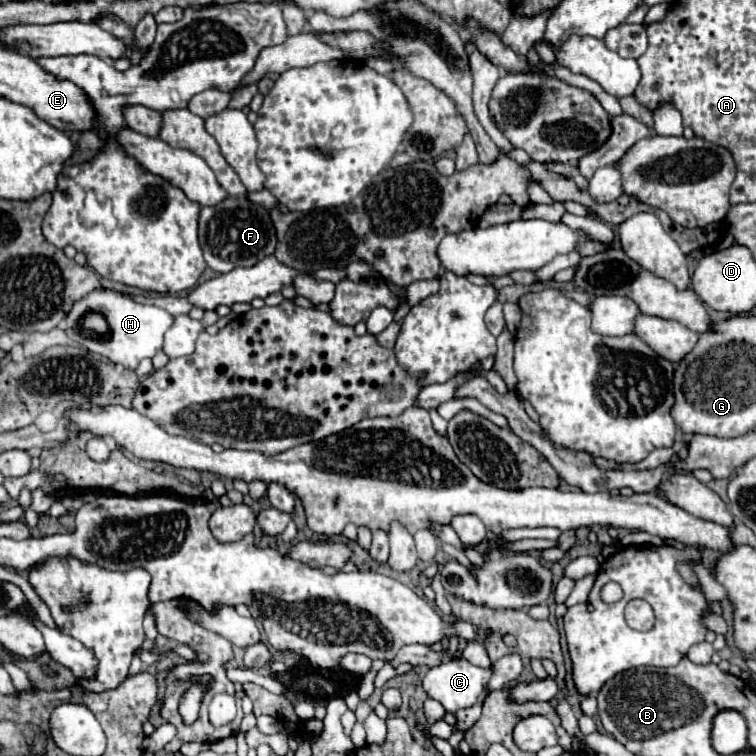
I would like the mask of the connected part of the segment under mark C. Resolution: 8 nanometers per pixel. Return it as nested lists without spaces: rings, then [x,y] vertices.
[[[459,658],[433,666],[423,678],[423,688],[427,696],[441,702],[447,712],[457,712],[477,702],[489,678],[491,670],[477,668],[465,658]]]

